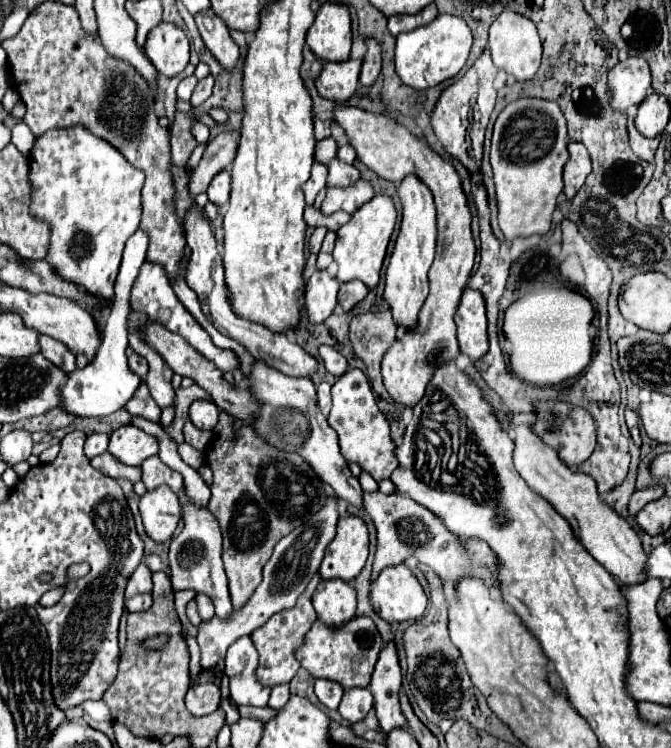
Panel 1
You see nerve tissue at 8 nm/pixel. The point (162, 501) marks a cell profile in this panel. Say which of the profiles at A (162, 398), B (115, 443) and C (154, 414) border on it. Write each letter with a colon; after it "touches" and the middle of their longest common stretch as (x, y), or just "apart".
A: apart
B: apart
C: apart

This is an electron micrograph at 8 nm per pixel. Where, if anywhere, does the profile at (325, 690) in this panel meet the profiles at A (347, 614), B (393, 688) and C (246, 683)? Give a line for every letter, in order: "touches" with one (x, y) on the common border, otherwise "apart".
A: apart
B: apart
C: apart

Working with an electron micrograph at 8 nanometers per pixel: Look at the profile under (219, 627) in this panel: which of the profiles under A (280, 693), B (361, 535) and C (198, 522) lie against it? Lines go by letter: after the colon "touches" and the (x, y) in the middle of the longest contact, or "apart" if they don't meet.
A: apart
B: touches (328, 545)
C: touches (224, 619)

